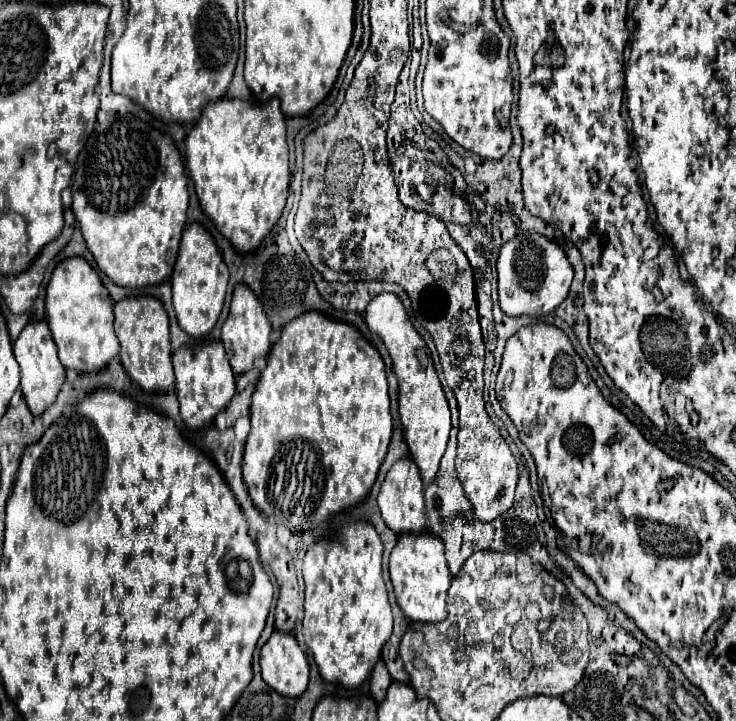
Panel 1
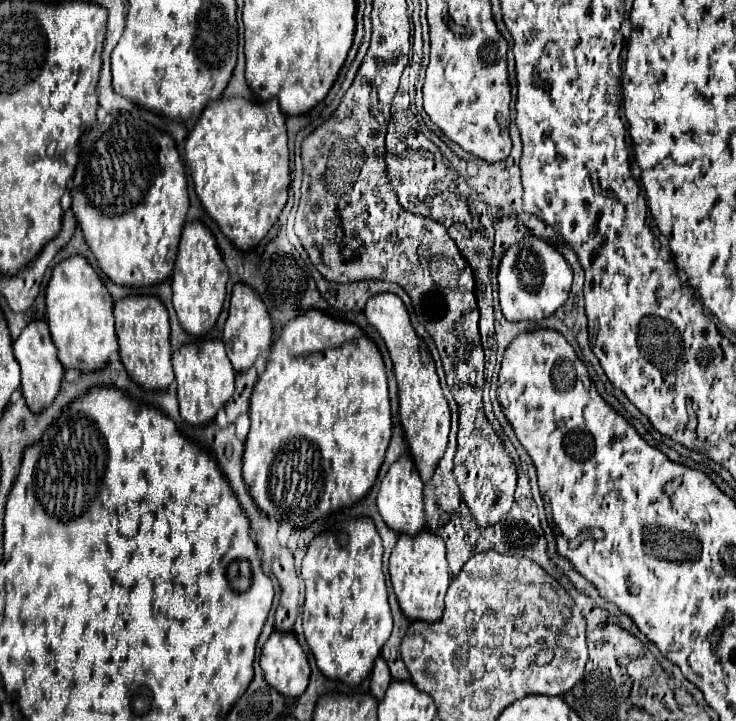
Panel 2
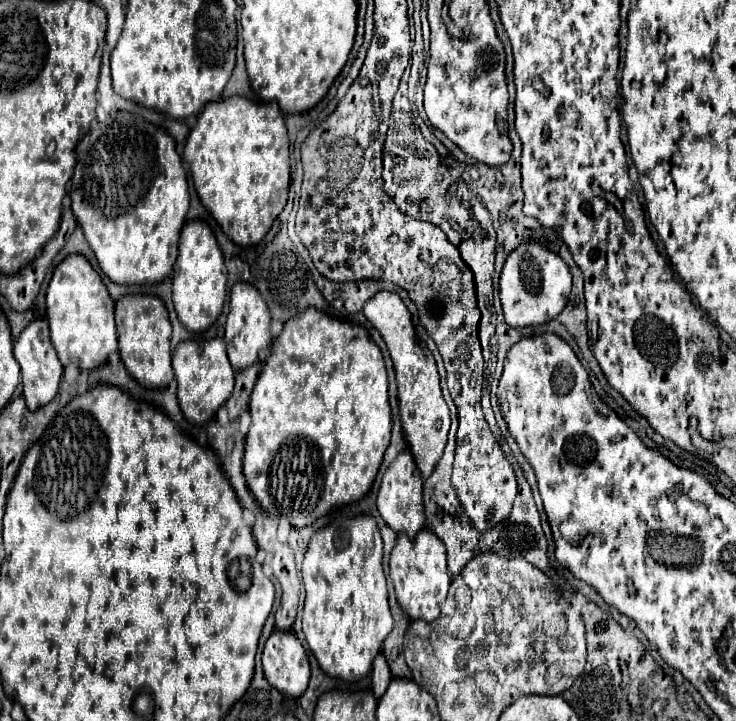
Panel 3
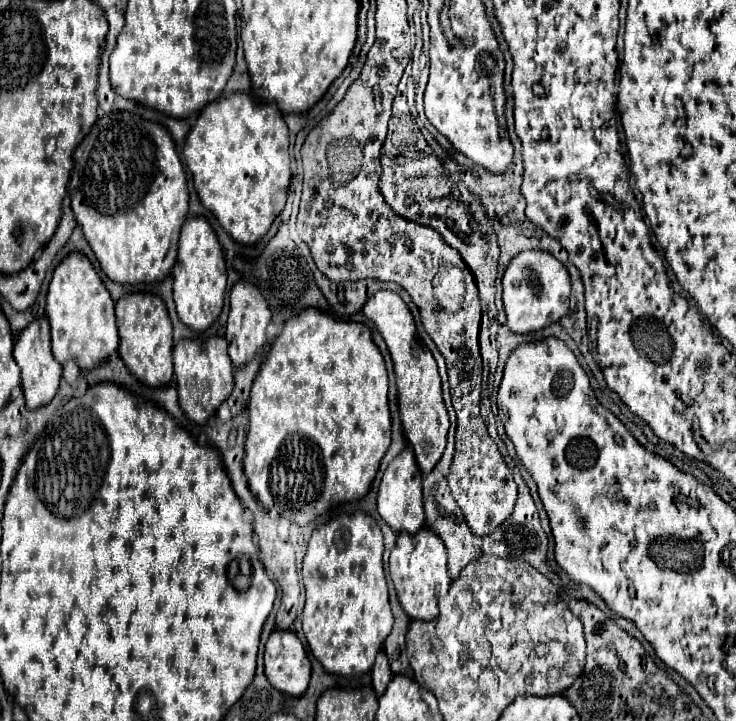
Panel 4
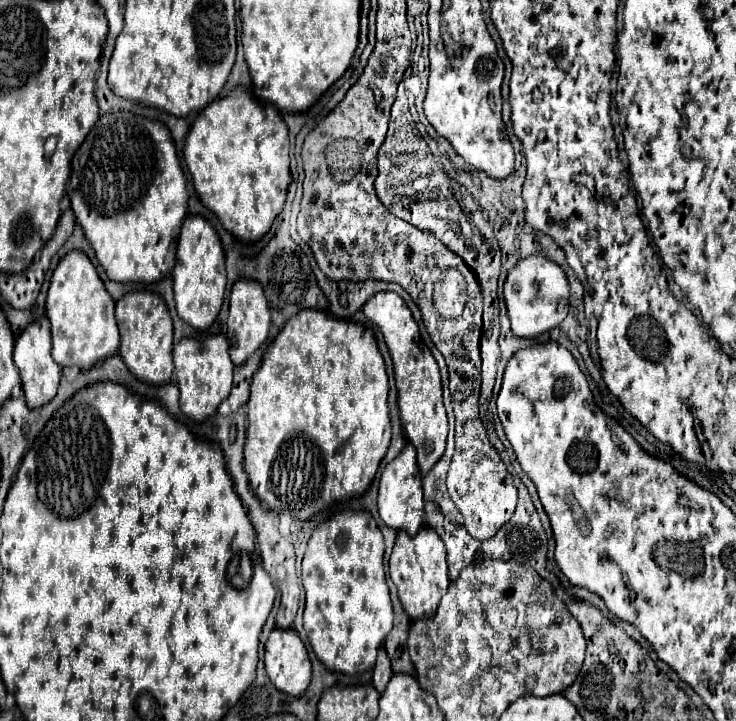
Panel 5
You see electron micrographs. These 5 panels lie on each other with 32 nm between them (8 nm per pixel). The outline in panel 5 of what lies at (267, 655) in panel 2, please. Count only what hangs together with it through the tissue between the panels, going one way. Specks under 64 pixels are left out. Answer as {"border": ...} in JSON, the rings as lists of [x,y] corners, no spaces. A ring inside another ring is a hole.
{"border":[[[274,628],[264,652],[270,682],[292,696],[300,696],[310,684],[310,658],[296,630]]]}

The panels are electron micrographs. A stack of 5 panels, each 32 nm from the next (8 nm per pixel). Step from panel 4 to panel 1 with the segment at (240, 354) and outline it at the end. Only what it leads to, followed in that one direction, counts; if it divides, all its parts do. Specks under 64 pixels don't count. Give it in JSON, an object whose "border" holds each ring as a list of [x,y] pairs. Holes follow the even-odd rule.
{"border":[[[238,284],[234,290],[234,296],[232,296],[232,302],[230,302],[228,318],[222,326],[222,342],[224,342],[226,356],[230,360],[234,374],[252,370],[256,358],[268,356],[268,352],[270,352],[270,330],[272,330],[272,326],[270,326],[264,310],[262,310],[262,304],[254,296],[254,292],[250,288],[246,288],[244,284]]]}

